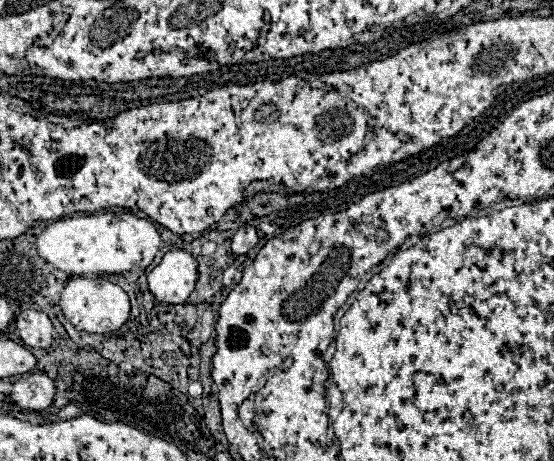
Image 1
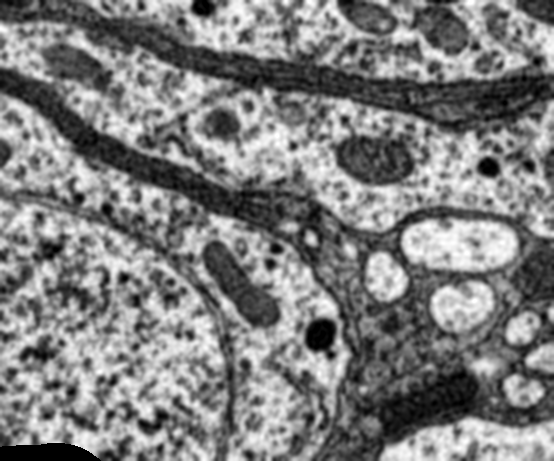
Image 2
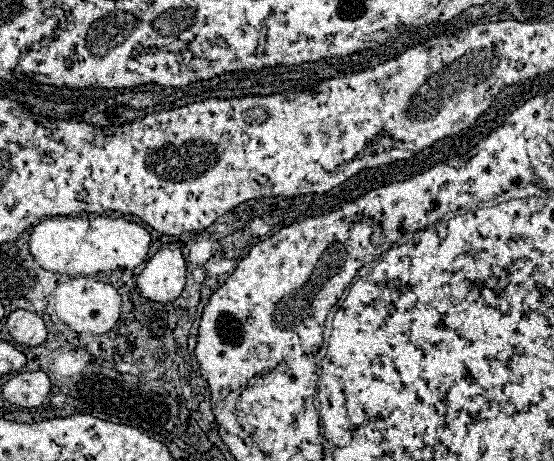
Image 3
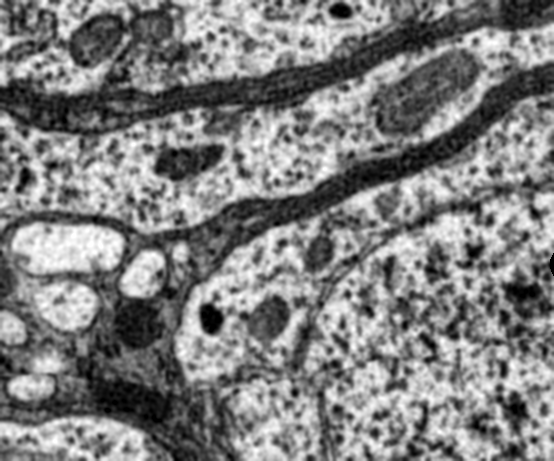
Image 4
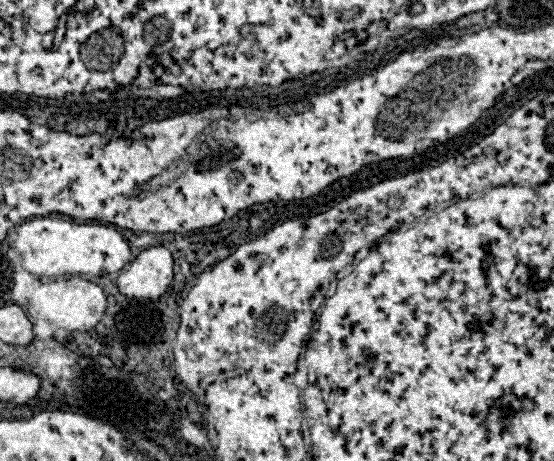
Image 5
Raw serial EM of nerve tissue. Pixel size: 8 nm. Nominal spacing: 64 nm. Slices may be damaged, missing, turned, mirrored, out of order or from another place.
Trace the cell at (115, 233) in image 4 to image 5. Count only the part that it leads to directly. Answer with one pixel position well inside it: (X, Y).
(49, 247)

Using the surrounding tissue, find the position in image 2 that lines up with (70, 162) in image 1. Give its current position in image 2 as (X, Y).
(483, 162)

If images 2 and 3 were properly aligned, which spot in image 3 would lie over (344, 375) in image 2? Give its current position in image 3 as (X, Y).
(209, 375)

